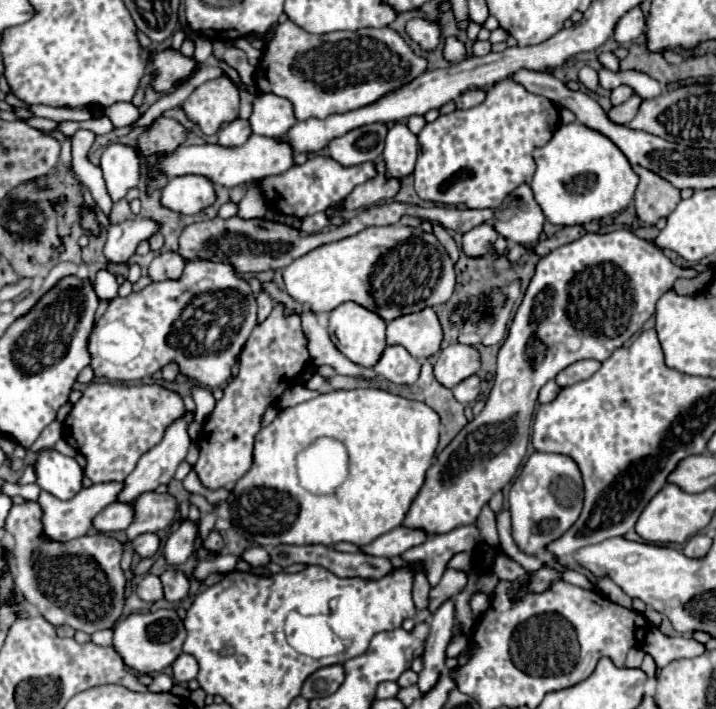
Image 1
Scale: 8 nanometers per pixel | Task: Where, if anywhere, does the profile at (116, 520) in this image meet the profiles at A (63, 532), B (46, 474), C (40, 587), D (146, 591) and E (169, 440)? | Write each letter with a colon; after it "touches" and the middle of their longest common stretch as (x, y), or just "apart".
A: touches (101, 511)
B: apart
C: touches (100, 532)
D: apart
E: touches (125, 501)

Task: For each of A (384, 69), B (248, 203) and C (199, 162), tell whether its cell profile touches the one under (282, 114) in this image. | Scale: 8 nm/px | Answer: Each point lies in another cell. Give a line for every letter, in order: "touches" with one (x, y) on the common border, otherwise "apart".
A: touches (281, 97)
B: apart
C: touches (267, 135)

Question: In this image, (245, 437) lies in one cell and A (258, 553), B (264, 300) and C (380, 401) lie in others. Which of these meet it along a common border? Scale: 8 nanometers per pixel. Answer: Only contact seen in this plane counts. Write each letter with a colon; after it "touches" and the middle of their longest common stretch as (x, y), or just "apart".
A: apart
B: touches (269, 312)
C: touches (252, 459)

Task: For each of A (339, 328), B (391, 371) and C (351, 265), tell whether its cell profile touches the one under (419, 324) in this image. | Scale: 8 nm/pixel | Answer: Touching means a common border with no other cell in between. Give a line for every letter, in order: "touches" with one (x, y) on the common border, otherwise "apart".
A: touches (384, 334)
B: touches (406, 350)
C: touches (409, 313)

